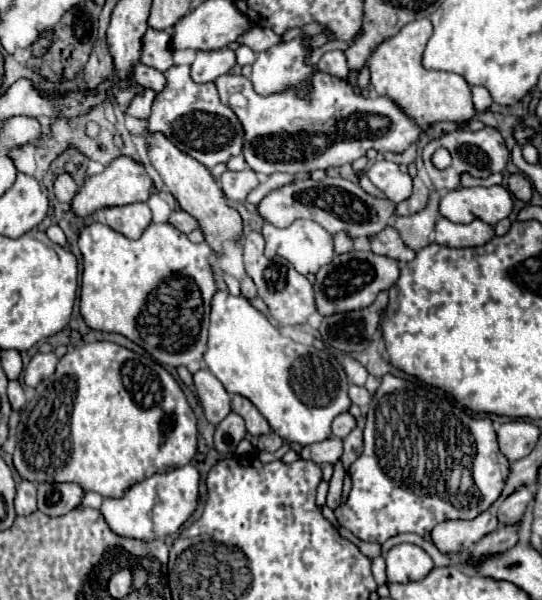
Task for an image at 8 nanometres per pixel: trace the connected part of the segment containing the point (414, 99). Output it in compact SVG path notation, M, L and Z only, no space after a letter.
M429 18L413 20L405 24L399 34L379 44L379 48L369 58L367 66L371 70L371 84L379 96L389 96L411 114L411 118L419 118L419 122L443 122L443 120L469 120L475 116L471 90L463 76L451 72L425 70L421 64L421 54L425 50L427 40L433 34L433 24Z

